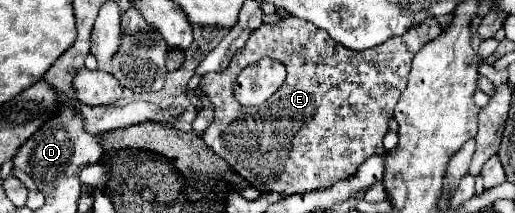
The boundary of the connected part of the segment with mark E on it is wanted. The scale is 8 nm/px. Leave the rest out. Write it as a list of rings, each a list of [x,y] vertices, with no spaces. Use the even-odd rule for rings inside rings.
[[[288,16],[276,24],[262,24],[256,28],[246,46],[240,48],[224,72],[210,72],[202,78],[200,88],[208,94],[210,102],[216,108],[214,122],[204,132],[204,142],[222,156],[248,184],[256,186],[260,194],[306,194],[314,190],[324,190],[336,182],[356,174],[360,164],[370,156],[382,156],[386,150],[382,138],[388,132],[388,120],[394,114],[394,106],[408,82],[410,64],[414,54],[432,38],[442,32],[436,18],[412,26],[412,30],[402,36],[388,38],[372,50],[348,50],[338,42],[332,42],[326,30],[316,28],[312,22]],[[260,58],[282,58],[286,64],[284,84],[262,104],[262,106],[242,106],[234,100],[232,84],[236,76],[250,64]]]

